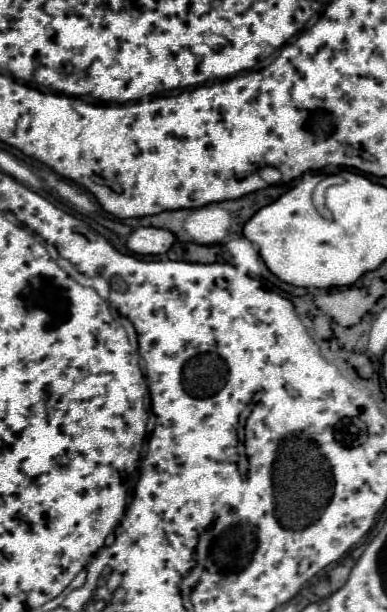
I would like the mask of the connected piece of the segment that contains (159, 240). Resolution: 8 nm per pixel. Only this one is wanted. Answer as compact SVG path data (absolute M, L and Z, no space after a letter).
M156 227L134 229L126 239L126 247L138 255L164 255L172 247L172 243L174 235L166 229Z

